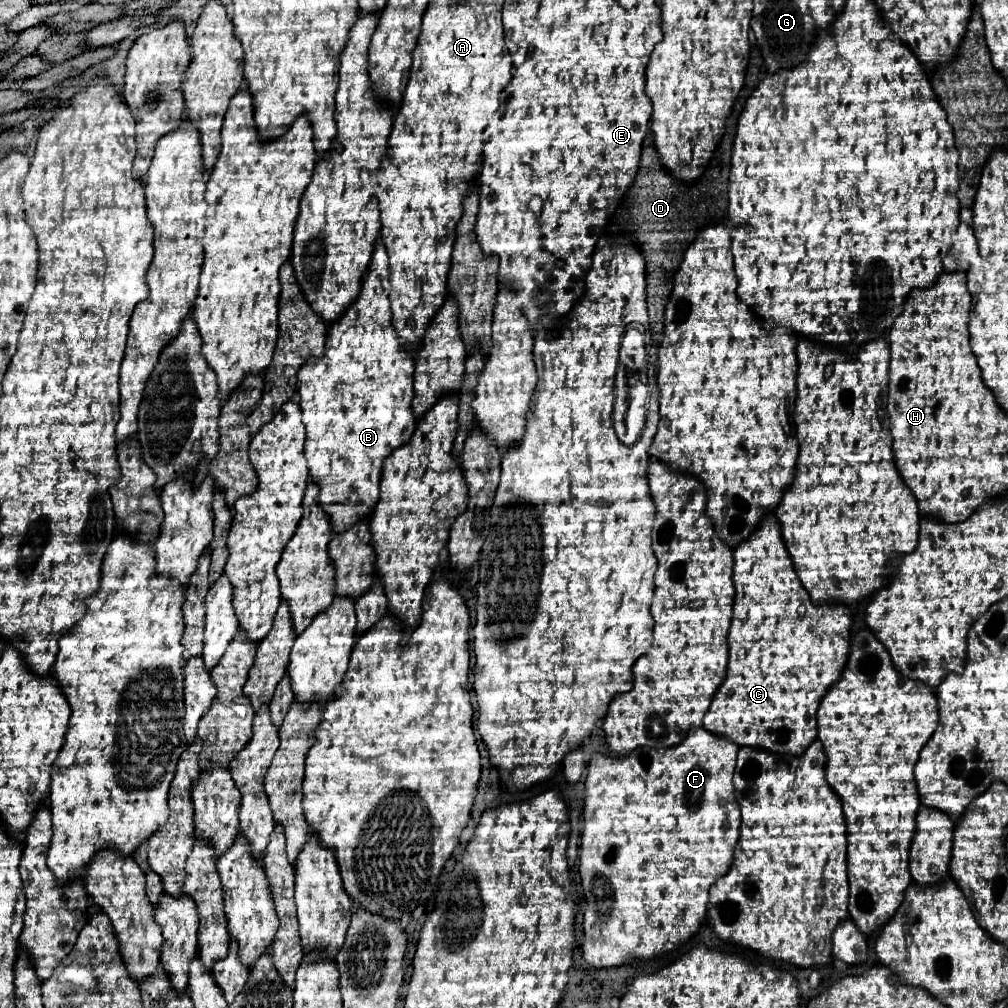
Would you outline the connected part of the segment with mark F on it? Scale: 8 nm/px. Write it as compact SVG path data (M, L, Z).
M694 729L684 743L678 747L654 751L654 749L638 749L632 751L630 757L612 757L604 753L594 753L592 761L588 765L588 777L586 777L586 793L584 793L584 829L580 835L580 879L586 899L586 911L584 911L584 941L582 941L582 957L588 965L596 969L610 969L628 965L632 961L650 961L656 957L662 957L664 953L672 953L674 949L688 943L700 929L706 907L708 907L708 891L714 885L714 881L728 873L732 865L732 853L738 843L738 827L740 827L740 811L734 797L734 785L732 775L736 767L736 753L738 745L730 743L728 739L722 739L718 735L706 733L706 729Z

